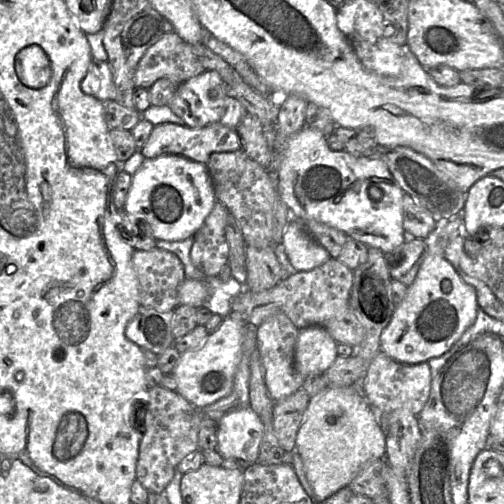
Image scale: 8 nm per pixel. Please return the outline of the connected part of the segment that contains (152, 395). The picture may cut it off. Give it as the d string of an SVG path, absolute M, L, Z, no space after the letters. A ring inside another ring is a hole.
M157 386L148 391L148 416L146 431L139 444L139 456L136 466L136 479L154 494L164 492L178 464L190 453L199 449L198 433L202 412L195 408L177 391Z

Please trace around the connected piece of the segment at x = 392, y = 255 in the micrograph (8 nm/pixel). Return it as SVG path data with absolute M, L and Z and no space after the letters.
M410 238L394 250L384 253L392 279L409 287L416 278L425 251L425 239Z

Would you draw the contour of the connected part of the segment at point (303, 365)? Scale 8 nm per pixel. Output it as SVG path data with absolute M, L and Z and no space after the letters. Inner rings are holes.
M309 326L299 330L294 366L304 379L310 375L323 374L337 356L337 342L324 327Z

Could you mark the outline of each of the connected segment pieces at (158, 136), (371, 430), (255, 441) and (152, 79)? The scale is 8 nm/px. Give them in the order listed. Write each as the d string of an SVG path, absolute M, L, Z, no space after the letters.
M220 122L201 128L163 123L153 127L149 138L140 152L146 159L156 158L163 154L175 154L206 164L213 153L238 151L241 148L241 140L237 130L227 127Z
M352 385L326 386L313 396L297 433L298 452L313 490L313 499L320 502L350 484L359 470L374 459L385 459L385 433L376 411Z
M251 406L227 413L217 427L217 450L223 459L240 461L247 466L257 462L264 424Z
M175 32L164 34L144 53L134 72L135 88L149 89L158 79L167 78L177 86L205 71L192 46L186 43Z

